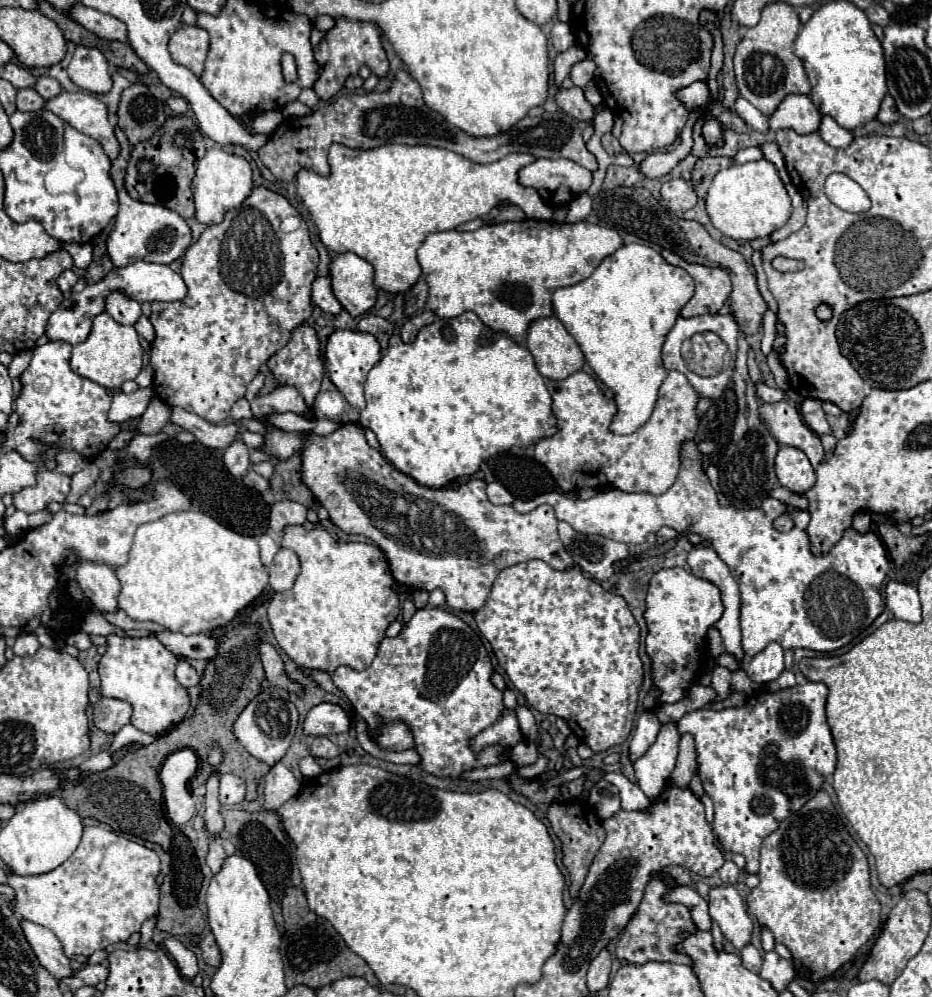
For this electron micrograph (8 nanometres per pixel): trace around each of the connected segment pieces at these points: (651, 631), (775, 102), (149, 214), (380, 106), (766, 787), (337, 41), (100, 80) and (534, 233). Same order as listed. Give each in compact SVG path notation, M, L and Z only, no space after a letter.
M665 568L651 576L645 604L645 652L651 658L653 688L661 692L659 704L675 704L689 694L689 688L699 680L699 674L707 672L711 660L709 650L705 652L707 632L725 612L721 590L713 582L683 568Z
M775 2L763 8L759 24L747 28L745 38L737 44L733 64L739 94L765 116L771 116L787 94L809 94L811 90L803 64L793 54L793 42L799 32L799 26L801 22L795 8L785 2Z
M115 126L115 138L119 140L121 152L119 156L111 162L111 178L115 182L117 194L119 194L119 214L115 216L115 226L107 238L107 254L111 262L117 268L123 268L131 264L133 260L145 260L145 262L155 262L155 264L171 264L173 260L181 258L191 244L191 230L187 222L173 210L165 206L155 206L155 204L143 204L133 200L125 186L123 186L123 176L125 176L125 166L129 160L131 144L127 142L125 134Z
M397 70L389 90L367 92L367 94L343 94L335 104L321 106L309 116L285 118L279 128L269 136L267 144L261 148L261 162L279 180L291 182L301 168L313 170L319 176L329 174L327 152L331 144L345 144L351 148L377 148L383 144L427 144L453 150L477 164L497 162L511 152L527 152L535 158L569 158L587 170L595 172L595 156L585 148L577 120L567 112L543 112L535 118L519 120L511 130L497 134L493 138L471 138L459 128L453 128L443 120L443 116L431 110L421 94L417 80L407 70Z
M807 682L805 686L787 688L779 694L759 692L759 696L751 696L745 706L737 708L701 708L685 714L677 722L679 734L691 734L695 738L697 774L715 804L715 820L711 828L729 852L745 856L747 874L757 874L759 870L761 842L779 828L781 820L811 800L813 792L819 792L825 778L835 770L835 744L825 718L827 692L825 684Z
M337 18L335 26L331 30L327 30L325 38L313 48L313 56L319 66L319 78L313 86L313 90L321 100L333 98L343 88L343 84L349 76L357 76L357 72L363 64L369 66L371 72L377 76L385 76L385 72L389 68L385 50L379 40L379 28L373 22L353 22L347 18Z
M77 46L69 64L69 78L91 94L107 94L113 86L107 58L97 48L87 46Z
M525 220L525 222L503 222L493 226L483 226L475 232L435 232L429 234L423 246L417 250L417 260L423 270L425 282L429 286L427 306L439 318L461 316L463 312L473 310L483 324L497 332L509 334L513 340L523 342L527 328L533 320L551 316L551 294L561 286L573 286L585 280L597 264L623 246L621 236L611 230L591 222L555 222L555 220Z

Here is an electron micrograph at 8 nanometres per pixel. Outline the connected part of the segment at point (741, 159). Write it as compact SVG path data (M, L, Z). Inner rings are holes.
M743 148L737 152L737 156L733 156L733 162L737 164L745 164L745 162L753 162L753 160L761 160L763 152L761 148Z

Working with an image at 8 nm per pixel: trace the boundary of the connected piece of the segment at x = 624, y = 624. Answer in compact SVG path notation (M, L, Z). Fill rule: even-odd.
M529 560L529 562L515 564L511 568L505 568L497 576L487 602L475 612L475 622L481 630L481 634L489 640L489 644L499 660L499 666L507 672L511 684L525 696L525 700L531 708L539 710L541 714L553 714L553 716L563 718L569 724L571 732L579 738L579 742L585 742L593 752L603 752L603 750L617 746L617 744L623 744L627 740L627 736L631 734L631 728L633 728L639 686L643 682L643 664L641 664L641 658L637 654L637 650L639 650L639 626L637 626L633 614L629 612L627 602L621 596L607 592L593 578L587 578L577 564L571 566L569 570L555 570L549 564L545 564L543 560Z

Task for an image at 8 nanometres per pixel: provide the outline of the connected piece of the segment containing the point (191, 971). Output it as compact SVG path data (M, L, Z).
M167 938L167 940L165 940L165 948L167 948L167 950L169 950L169 954L175 958L177 968L181 970L181 974L183 974L185 978L193 980L193 978L195 978L195 974L199 972L195 952L193 952L191 948L183 946L183 944L181 944L179 940L175 940L175 938Z

